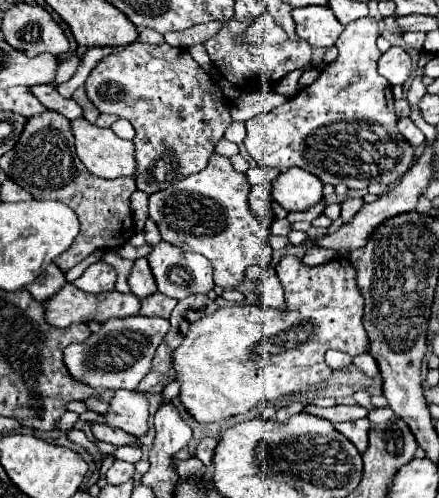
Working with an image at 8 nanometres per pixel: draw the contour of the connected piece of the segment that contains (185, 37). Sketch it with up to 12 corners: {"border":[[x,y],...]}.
{"border":[[222,21],[194,25],[166,33],[170,45],[188,47],[206,43],[222,29]]}

